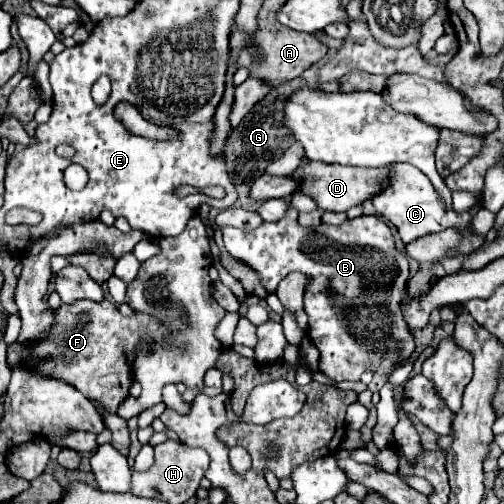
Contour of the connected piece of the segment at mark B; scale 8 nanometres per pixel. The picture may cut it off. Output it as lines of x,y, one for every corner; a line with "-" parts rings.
290,206
286,216
282,216
278,222
262,222
256,230
248,232
234,226
222,226
222,236
230,256
250,266
268,294
274,294
279,282
292,271
300,271
312,278
304,294
308,314
306,336
320,352
320,372
334,382
360,380
366,370
390,376
390,368
402,360
408,360
416,350
412,330
402,314
408,282
408,258
396,248
392,230
378,216
364,214
360,218
346,220
340,226
318,224
304,228
298,224
298,210

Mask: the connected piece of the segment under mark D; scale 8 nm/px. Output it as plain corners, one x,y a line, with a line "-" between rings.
302,162
302,168
292,176
310,176
310,184
302,184
302,192
318,202
318,208
332,212
348,212
352,206
374,198
390,184
390,168
342,168
336,164
310,164

